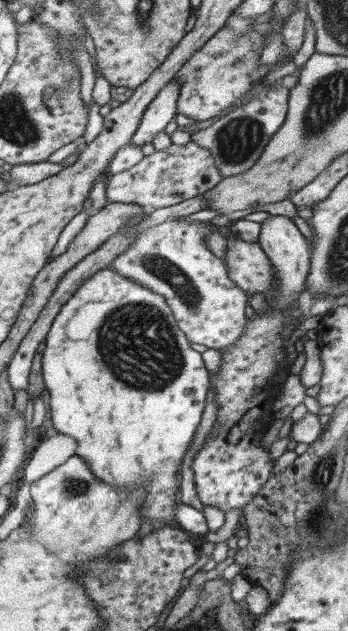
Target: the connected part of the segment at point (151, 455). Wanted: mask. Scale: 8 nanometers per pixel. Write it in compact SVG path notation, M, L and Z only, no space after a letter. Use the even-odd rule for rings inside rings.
M104 268L84 280L51 323L42 353L43 380L50 393L50 419L58 433L76 440L75 455L85 459L96 477L115 485L118 491L145 487L142 523L151 519L153 527L179 527L175 511L182 502L180 488L176 488L176 471L200 423L211 379L200 353L190 348L185 333L178 327L166 298L118 272Z

